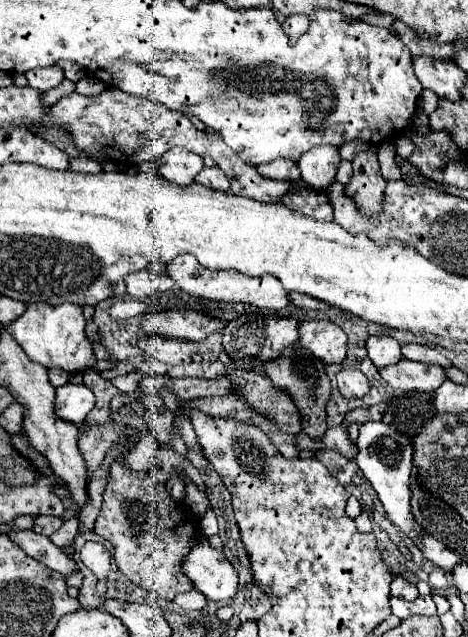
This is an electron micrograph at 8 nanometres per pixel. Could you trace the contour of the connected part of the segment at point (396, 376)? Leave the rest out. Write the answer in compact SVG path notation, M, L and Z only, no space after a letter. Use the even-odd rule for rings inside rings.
M407 359L379 369L379 375L395 391L435 391L447 379L441 365L427 365Z

